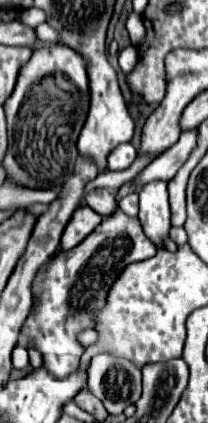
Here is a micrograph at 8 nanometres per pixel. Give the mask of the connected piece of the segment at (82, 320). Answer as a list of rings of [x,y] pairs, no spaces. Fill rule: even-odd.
[[[117,209],[77,247],[55,253],[45,265],[39,267],[31,285],[33,305],[19,337],[27,347],[33,347],[43,355],[43,367],[53,377],[63,379],[79,371],[85,347],[79,343],[77,335],[95,327],[95,315],[101,307],[105,307],[105,297],[109,295],[109,287],[117,281],[117,275],[121,275],[127,265],[149,259],[155,253],[157,249],[145,237],[139,219]],[[119,239],[131,243],[111,243]]]

